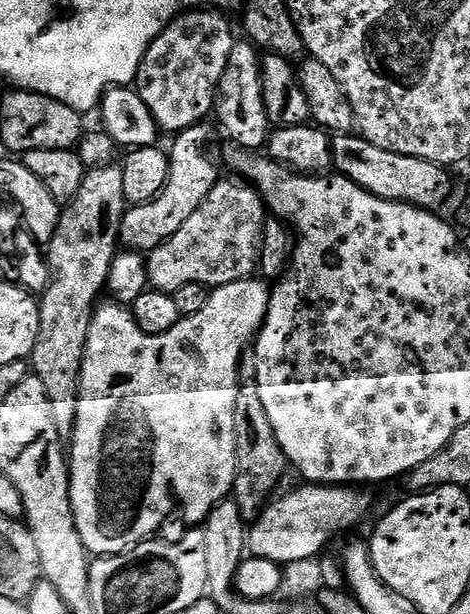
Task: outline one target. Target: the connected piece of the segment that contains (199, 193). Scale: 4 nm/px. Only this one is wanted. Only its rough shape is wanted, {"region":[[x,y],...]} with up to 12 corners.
{"region":[[207,125],[178,132],[165,189],[128,206],[119,241],[149,253],[220,182]]}

